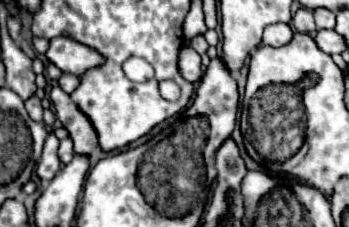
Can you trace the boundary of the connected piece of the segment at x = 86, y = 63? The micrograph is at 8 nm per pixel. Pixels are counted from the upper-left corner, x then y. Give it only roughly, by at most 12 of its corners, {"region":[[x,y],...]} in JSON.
{"region":[[54,37],[46,57],[72,75],[106,61],[70,37]]}

